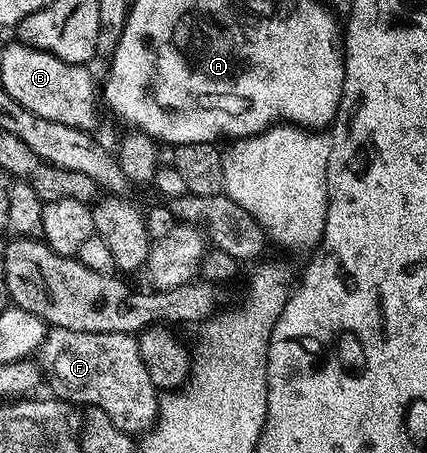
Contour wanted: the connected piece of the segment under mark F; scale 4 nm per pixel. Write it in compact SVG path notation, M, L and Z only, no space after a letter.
M55 326L47 329L46 339L40 347L40 365L48 375L48 386L61 401L77 404L83 408L95 406L100 412L108 412L108 420L116 424L131 436L145 435L157 423L160 392L152 384L152 376L148 376L148 368L144 368L144 360L140 360L140 348L137 337L133 334L97 334L96 332L72 332L68 328Z

